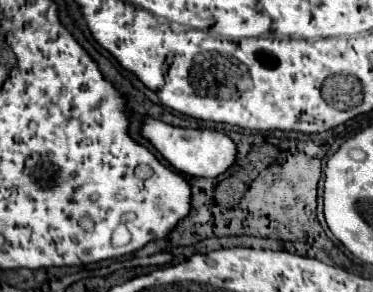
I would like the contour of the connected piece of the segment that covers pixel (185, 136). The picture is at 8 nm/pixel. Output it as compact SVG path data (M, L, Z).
M141 118L139 120L139 134L149 140L149 144L181 174L187 176L203 176L203 178L217 178L219 174L227 172L235 164L235 142L217 130L185 130L169 126L155 118Z

